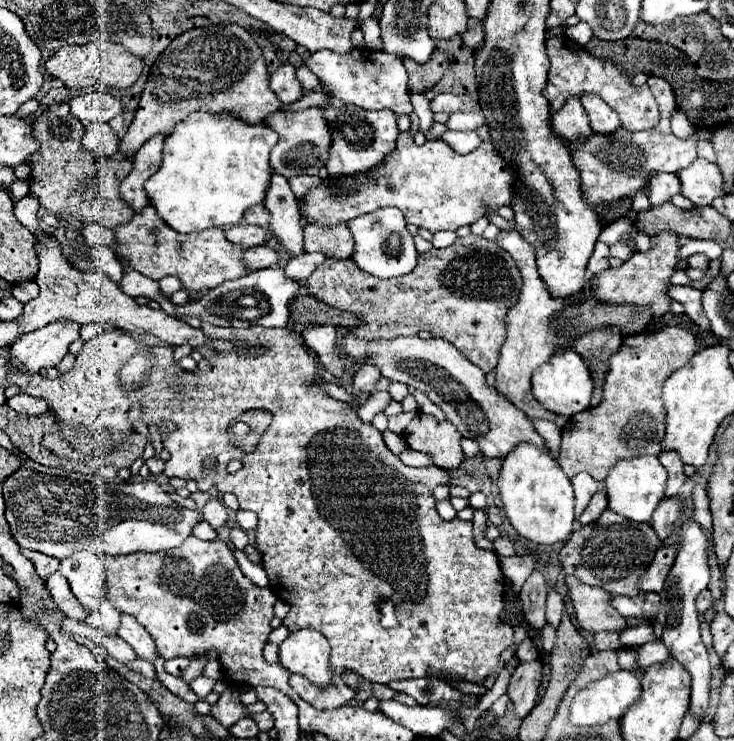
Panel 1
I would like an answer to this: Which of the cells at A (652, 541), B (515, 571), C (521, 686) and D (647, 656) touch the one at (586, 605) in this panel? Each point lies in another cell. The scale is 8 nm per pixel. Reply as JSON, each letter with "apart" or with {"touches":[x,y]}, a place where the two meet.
{"A":{"touches":[588,583]},"B":"apart","C":"apart","D":"apart"}

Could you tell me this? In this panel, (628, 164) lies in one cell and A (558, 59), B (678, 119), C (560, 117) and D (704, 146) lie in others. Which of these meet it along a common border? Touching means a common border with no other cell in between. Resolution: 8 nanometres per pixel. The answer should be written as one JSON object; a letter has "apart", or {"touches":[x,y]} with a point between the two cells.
{"A":{"touches":[658,112]},"B":{"touches":[673,132]},"C":{"touches":[582,140]},"D":{"touches":[696,144]}}

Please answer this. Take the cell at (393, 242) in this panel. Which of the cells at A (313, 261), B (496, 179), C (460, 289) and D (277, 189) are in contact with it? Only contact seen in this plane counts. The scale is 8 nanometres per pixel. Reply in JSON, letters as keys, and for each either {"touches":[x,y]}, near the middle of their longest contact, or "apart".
{"A":"apart","B":{"touches":[378,209]},"C":{"touches":[380,277]},"D":"apart"}

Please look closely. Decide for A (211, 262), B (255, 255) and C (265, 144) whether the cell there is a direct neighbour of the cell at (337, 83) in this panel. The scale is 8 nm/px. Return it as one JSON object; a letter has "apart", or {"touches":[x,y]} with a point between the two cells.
{"A":"apart","B":"apart","C":"apart"}

